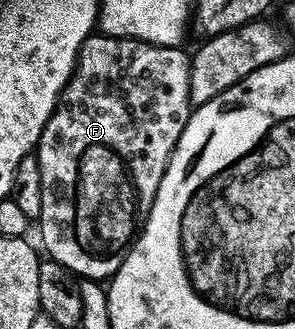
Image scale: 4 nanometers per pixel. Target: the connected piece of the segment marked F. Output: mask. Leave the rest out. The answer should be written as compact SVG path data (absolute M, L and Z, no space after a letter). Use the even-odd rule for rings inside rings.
M92 35L78 52L78 61L74 64L74 74L70 77L60 96L54 114L48 119L44 131L36 146L36 156L40 163L40 215L36 229L42 232L41 248L46 248L45 256L51 261L60 263L65 269L82 279L99 283L113 277L114 272L124 263L126 253L145 225L152 203L156 199L156 191L160 187L160 179L164 179L164 171L170 162L172 151L188 123L192 106L190 103L190 58L185 48L172 45L153 45L147 41L137 41L131 37L107 37Z

